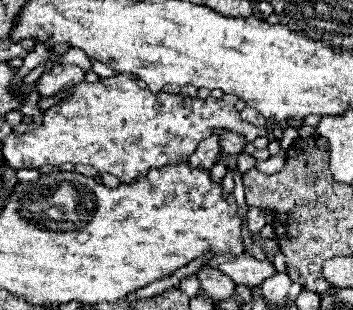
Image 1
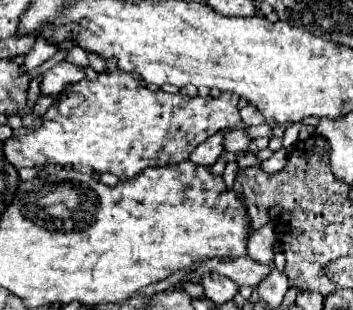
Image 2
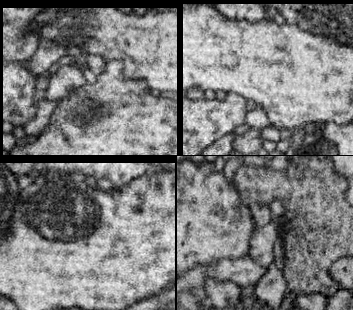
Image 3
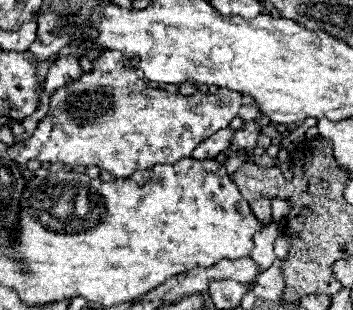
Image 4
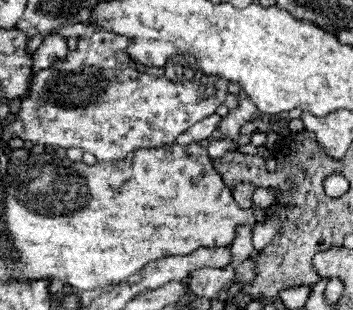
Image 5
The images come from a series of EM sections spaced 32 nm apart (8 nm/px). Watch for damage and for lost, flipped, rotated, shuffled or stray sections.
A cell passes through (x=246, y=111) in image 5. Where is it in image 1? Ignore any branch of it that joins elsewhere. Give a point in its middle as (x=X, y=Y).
(x=231, y=144)

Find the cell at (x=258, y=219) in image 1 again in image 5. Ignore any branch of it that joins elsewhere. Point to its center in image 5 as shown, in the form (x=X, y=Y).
(x=243, y=194)

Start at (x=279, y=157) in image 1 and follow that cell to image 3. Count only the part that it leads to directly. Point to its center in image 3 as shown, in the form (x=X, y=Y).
(x=280, y=163)

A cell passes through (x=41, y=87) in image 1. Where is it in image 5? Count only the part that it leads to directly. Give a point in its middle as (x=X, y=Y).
(x=53, y=48)

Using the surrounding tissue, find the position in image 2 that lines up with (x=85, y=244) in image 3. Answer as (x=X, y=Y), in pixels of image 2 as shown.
(x=87, y=236)

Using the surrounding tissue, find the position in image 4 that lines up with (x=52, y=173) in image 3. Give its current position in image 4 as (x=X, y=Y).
(x=54, y=165)

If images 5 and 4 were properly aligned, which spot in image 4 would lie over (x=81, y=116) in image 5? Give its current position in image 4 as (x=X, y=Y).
(x=98, y=133)

